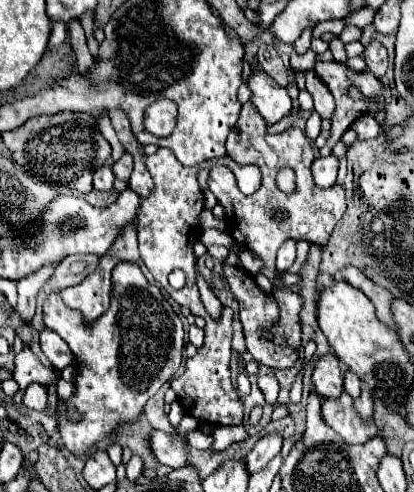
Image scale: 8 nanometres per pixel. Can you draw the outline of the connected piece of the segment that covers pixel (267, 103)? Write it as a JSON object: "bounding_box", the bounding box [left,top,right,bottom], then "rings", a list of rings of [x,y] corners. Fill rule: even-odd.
{"bounding_box":[246,69,292,125],"rings":[[[254,69],[248,79],[246,85],[252,91],[252,105],[258,109],[258,113],[272,125],[278,123],[284,115],[290,113],[292,109],[292,99],[286,91],[286,87],[280,87],[268,73],[264,73],[262,69]]]}

